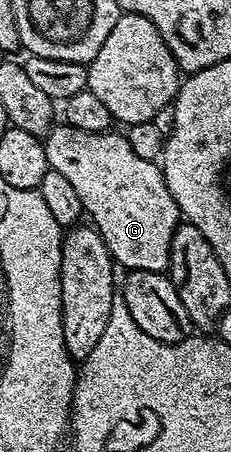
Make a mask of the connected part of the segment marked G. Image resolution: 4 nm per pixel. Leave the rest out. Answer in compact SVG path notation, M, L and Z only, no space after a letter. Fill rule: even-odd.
M51 126L44 136L46 166L72 181L72 189L83 199L83 212L110 246L110 258L119 268L165 272L180 212L161 166L139 157L117 130L84 133L84 129L58 126Z

